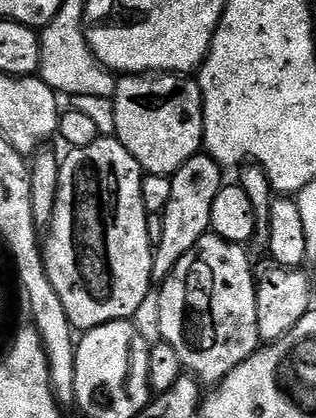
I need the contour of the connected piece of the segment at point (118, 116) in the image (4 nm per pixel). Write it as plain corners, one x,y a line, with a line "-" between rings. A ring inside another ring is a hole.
178,73
123,74
114,84
113,138
136,157
148,175
171,176
203,150
202,94
193,78

